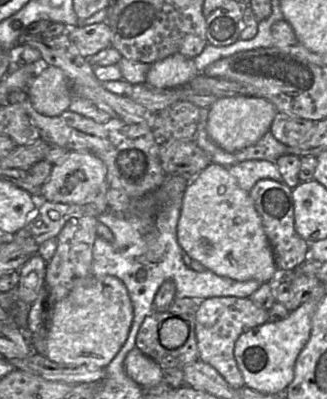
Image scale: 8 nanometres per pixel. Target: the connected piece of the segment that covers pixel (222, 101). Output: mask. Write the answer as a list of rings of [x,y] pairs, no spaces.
[[[251,96],[219,97],[209,107],[207,132],[209,138],[226,152],[237,152],[256,144],[267,132],[277,113],[266,99]]]

